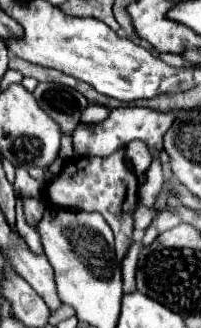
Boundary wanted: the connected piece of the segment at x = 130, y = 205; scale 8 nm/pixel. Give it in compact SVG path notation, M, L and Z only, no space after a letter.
M119 149L109 157L81 157L69 161L57 179L47 185L47 201L57 207L71 207L83 211L97 211L113 229L115 238L115 255L119 261L125 257L133 241L133 211L137 207L137 189L139 181L135 173L125 163L125 151Z

